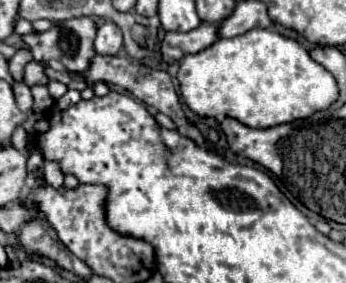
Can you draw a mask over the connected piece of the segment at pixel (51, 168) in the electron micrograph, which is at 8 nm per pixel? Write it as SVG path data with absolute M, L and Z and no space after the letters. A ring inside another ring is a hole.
M44 162L44 178L52 186L64 186L64 174L62 174L58 162Z

